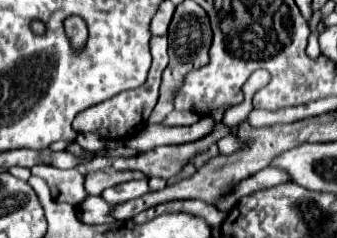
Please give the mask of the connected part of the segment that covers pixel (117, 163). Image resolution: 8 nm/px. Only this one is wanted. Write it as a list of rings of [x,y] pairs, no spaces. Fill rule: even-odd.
[[[217,123],[215,131],[195,143],[185,143],[185,145],[169,145],[169,147],[157,147],[153,151],[141,153],[131,159],[115,159],[113,167],[115,169],[131,169],[131,171],[141,171],[147,177],[163,177],[171,179],[175,177],[193,157],[197,151],[207,149],[211,143],[217,143],[221,137],[229,135],[229,127],[223,123]]]

